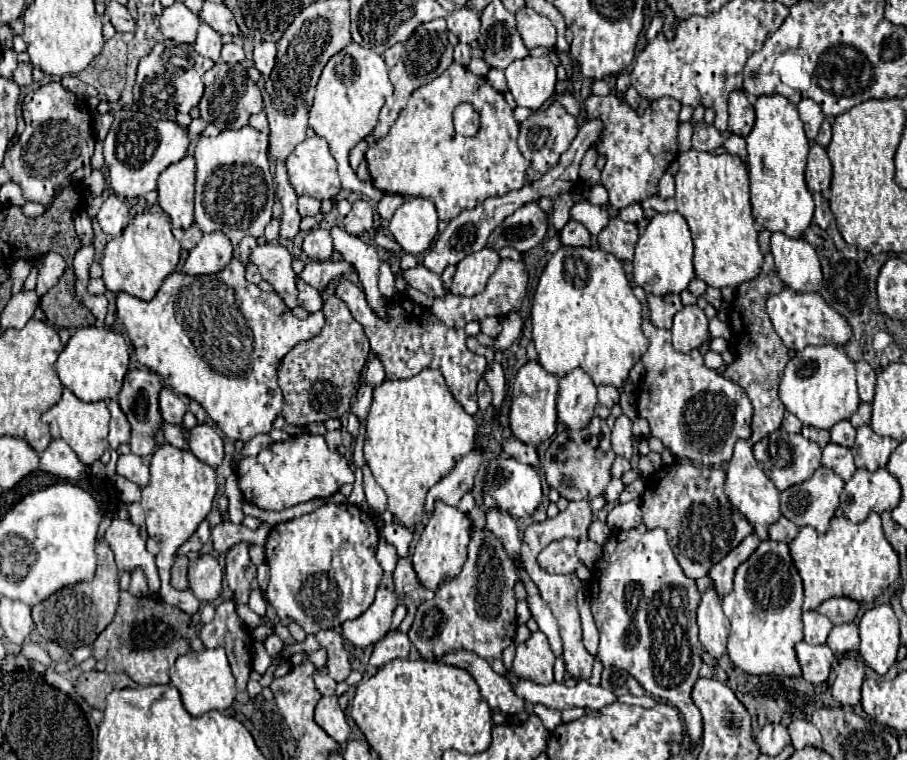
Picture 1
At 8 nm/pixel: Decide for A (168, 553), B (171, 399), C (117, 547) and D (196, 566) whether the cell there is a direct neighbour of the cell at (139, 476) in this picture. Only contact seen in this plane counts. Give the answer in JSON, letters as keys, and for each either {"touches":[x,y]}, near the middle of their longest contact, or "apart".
{"A":{"touches":[149,475]},"B":"apart","C":"apart","D":"apart"}

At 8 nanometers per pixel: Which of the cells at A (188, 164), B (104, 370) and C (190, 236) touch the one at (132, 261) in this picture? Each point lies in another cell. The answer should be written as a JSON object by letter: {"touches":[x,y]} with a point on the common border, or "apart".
{"A":{"touches":[167,215]},"B":"apart","C":{"touches":[177,239]}}

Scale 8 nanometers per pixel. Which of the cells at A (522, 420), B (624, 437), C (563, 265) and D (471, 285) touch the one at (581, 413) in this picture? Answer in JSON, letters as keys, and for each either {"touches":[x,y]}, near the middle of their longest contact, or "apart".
{"A":{"touches":[555,403]},"B":"apart","C":{"touches":[583,371]},"D":"apart"}

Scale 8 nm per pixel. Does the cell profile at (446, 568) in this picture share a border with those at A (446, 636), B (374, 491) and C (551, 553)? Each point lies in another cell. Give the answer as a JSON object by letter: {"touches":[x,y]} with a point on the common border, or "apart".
{"A":{"touches":[463,562]},"B":"apart","C":"apart"}

